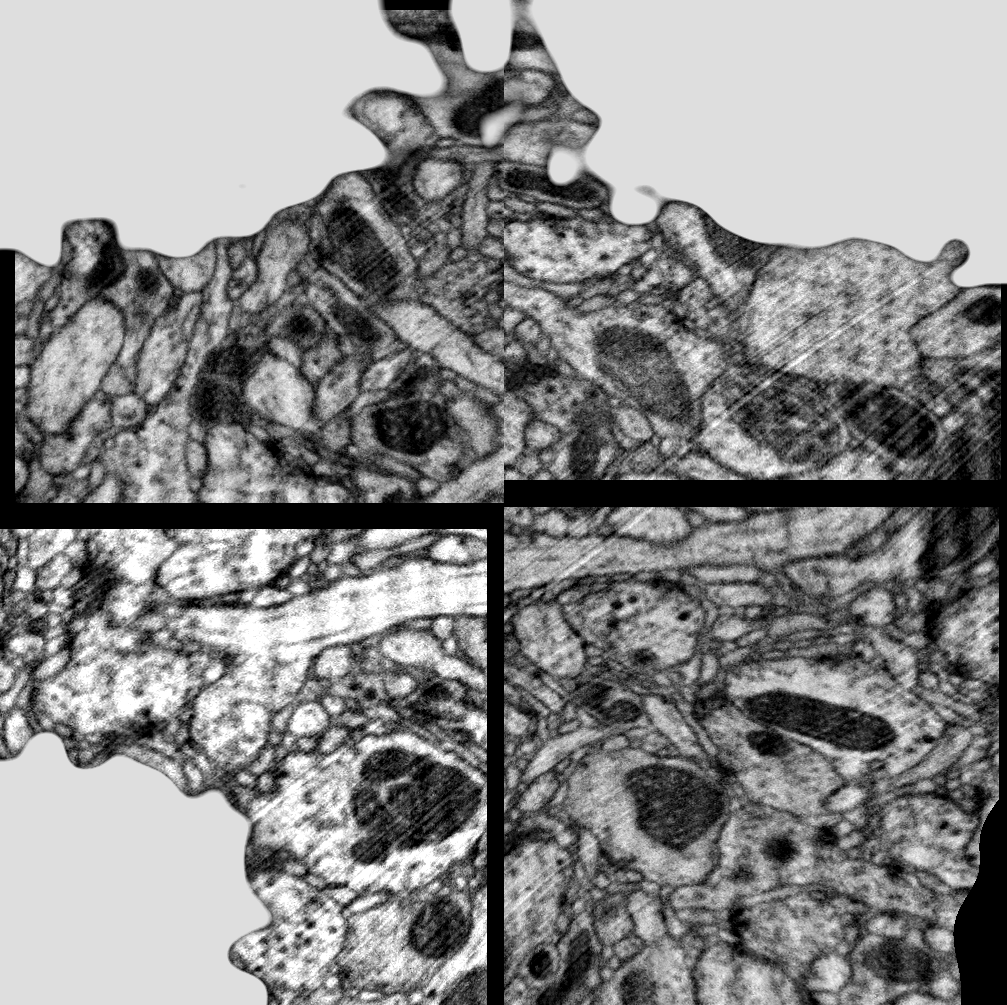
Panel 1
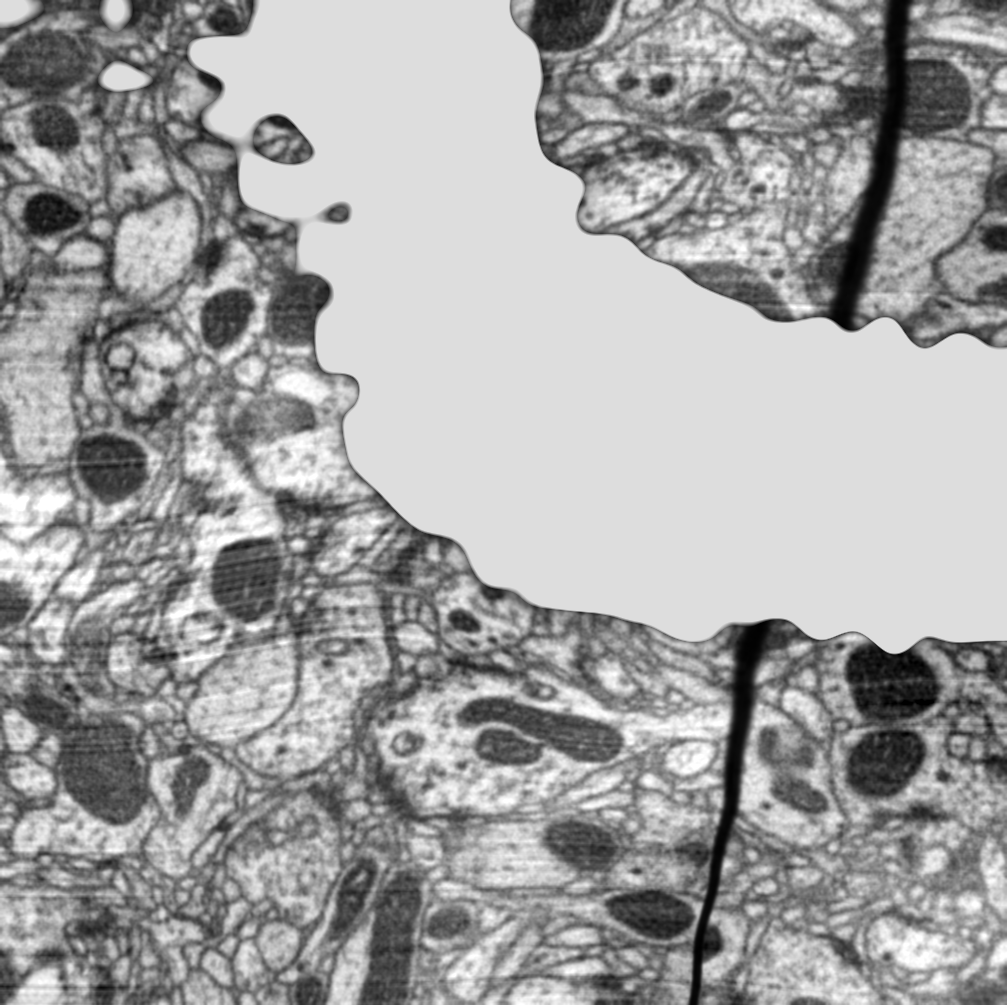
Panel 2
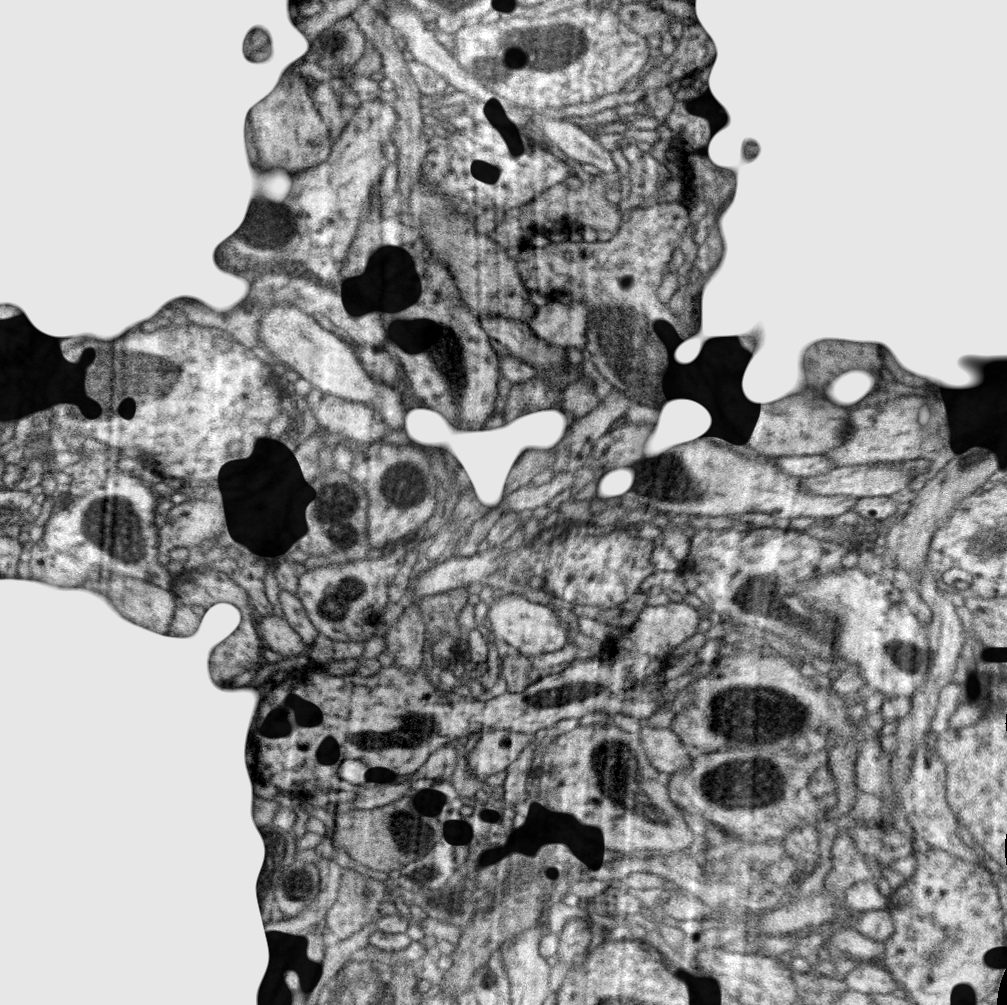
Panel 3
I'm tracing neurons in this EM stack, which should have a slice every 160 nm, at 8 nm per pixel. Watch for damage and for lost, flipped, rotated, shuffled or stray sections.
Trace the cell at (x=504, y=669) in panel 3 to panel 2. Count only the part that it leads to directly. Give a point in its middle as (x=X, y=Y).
(x=683, y=662)

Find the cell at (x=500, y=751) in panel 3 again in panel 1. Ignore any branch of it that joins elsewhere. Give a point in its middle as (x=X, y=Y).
(x=543, y=789)

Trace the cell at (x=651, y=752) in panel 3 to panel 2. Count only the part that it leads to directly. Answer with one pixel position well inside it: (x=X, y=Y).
(x=801, y=705)

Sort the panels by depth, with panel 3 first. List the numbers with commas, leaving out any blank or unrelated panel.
3, 2, 1

